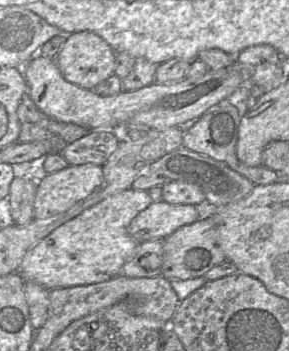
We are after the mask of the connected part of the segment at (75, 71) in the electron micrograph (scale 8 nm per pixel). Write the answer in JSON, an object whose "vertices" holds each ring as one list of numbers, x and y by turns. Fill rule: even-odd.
{"vertices":[[92,31,69,34,53,59,67,81,85,89,93,89,115,73,116,52]]}

